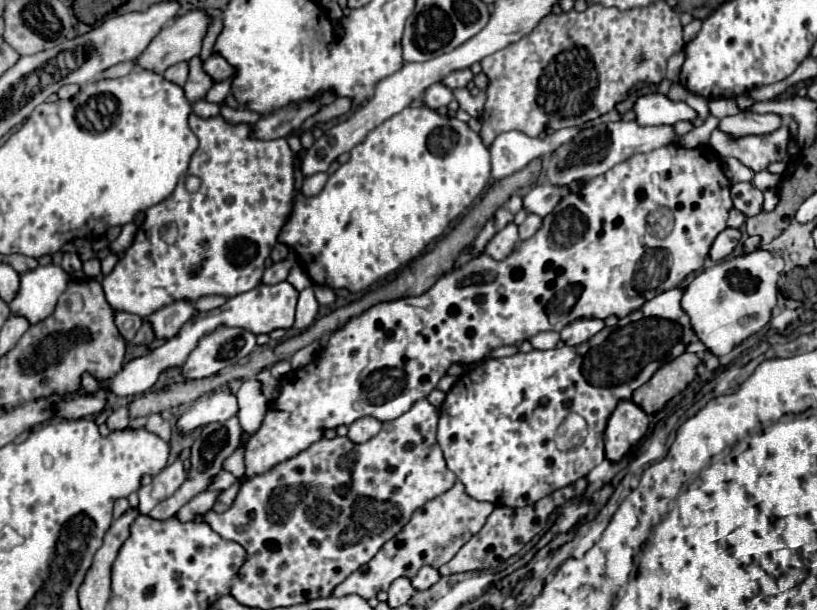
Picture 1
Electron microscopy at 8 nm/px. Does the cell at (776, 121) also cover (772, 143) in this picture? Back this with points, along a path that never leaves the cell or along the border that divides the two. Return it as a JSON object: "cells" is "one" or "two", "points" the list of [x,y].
{"cells":"two","points":[[718,129],[733,135],[735,138],[740,138],[748,135],[770,134],[775,132],[775,130],[781,129],[781,126],[784,125]]}

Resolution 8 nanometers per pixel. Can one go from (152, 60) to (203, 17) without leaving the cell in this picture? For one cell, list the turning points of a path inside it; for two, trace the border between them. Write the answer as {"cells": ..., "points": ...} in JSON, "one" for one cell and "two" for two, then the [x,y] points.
{"cells":"one","points":[[158,54],[170,48]]}

